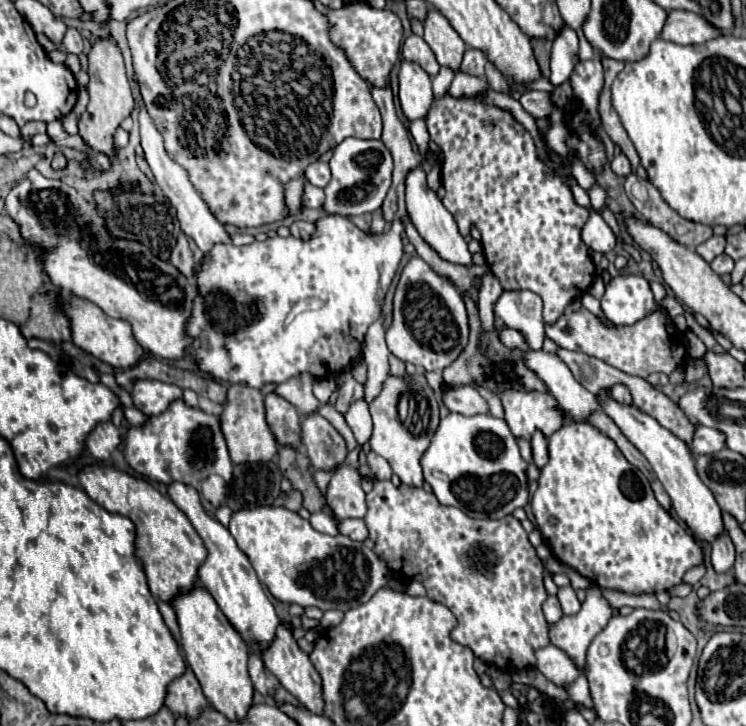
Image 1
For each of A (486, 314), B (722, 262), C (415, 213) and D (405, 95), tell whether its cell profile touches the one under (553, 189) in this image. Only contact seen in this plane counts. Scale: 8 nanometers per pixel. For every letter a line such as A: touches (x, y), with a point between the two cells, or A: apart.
A: touches (498, 280)
B: apart
C: touches (452, 217)
D: touches (429, 107)

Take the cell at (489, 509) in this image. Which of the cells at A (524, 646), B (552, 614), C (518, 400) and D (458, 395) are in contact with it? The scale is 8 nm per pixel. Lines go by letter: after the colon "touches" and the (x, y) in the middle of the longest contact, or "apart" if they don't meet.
A: touches (464, 512)
B: apart
C: touches (509, 429)
D: touches (466, 415)

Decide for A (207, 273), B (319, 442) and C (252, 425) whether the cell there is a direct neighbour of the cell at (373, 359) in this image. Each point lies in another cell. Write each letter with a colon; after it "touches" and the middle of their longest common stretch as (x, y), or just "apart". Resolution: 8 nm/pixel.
A: touches (365, 335)
B: apart
C: apart

